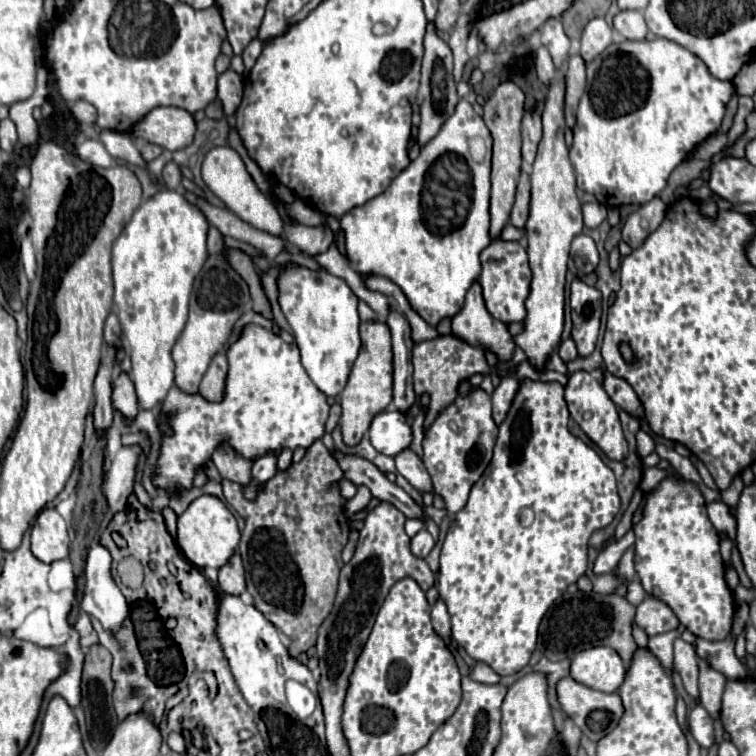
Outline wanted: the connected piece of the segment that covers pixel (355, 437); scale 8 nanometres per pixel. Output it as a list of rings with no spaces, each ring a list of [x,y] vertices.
[[[382,321],[362,323],[360,335],[362,335],[360,355],[354,361],[354,367],[350,371],[350,377],[348,377],[348,383],[346,383],[344,391],[340,393],[340,405],[342,405],[340,429],[342,429],[344,443],[348,447],[358,445],[360,439],[364,437],[364,433],[370,429],[372,419],[392,403],[392,345],[390,345],[390,329]]]

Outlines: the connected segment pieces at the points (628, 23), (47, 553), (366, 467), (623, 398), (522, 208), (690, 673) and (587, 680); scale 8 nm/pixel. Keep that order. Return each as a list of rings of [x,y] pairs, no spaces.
[[[620,11],[614,17],[614,29],[632,41],[642,41],[648,33],[642,11]]]
[[[44,509],[32,527],[32,553],[42,563],[66,559],[70,549],[68,523],[56,509]]]
[[[336,451],[334,457],[340,463],[340,467],[344,471],[344,477],[348,481],[352,481],[354,485],[366,485],[376,499],[392,503],[408,519],[424,521],[422,507],[402,487],[398,487],[396,483],[390,483],[386,479],[386,475],[376,465],[372,465],[370,461],[366,461],[362,457],[356,457],[356,455],[348,455],[346,457],[340,451]]]
[[[604,371],[602,385],[616,405],[620,405],[624,411],[630,411],[634,417],[642,417],[642,403],[638,403],[638,395],[634,395],[634,389],[624,379]]]
[[[522,173],[520,181],[518,181],[518,189],[516,189],[516,201],[514,201],[514,207],[510,213],[510,223],[514,227],[522,229],[526,225],[528,213],[530,213],[530,177],[526,173]]]
[[[676,639],[674,641],[674,669],[678,671],[678,675],[682,677],[682,683],[688,691],[688,695],[692,695],[694,699],[698,697],[698,657],[694,651],[694,645]]]
[[[592,647],[572,659],[570,675],[590,689],[614,693],[624,683],[626,667],[612,647]]]

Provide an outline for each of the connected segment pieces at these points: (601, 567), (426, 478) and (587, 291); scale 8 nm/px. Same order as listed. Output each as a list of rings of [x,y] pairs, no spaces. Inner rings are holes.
[[[626,533],[622,539],[610,543],[606,549],[602,549],[602,551],[598,553],[596,561],[594,561],[594,573],[596,573],[596,575],[606,575],[606,573],[610,573],[610,571],[618,565],[622,553],[624,553],[632,543],[634,543],[634,533]]]
[[[406,449],[402,453],[398,453],[394,457],[396,461],[396,469],[400,475],[404,475],[412,487],[416,487],[420,493],[424,491],[432,491],[432,481],[430,481],[430,475],[424,467],[424,463],[420,461],[420,457],[412,451],[412,449]]]
[[[580,279],[572,281],[570,287],[570,307],[572,307],[572,337],[578,347],[578,355],[586,357],[594,351],[598,331],[600,331],[600,307],[602,295],[596,287],[582,283]]]

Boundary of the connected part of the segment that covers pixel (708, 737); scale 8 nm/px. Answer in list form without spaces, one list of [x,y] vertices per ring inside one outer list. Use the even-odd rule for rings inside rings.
[[[694,707],[690,711],[688,723],[690,723],[690,731],[692,731],[692,737],[696,739],[696,743],[700,747],[708,749],[714,743],[714,727],[712,727],[712,719],[710,719],[708,711],[704,707]]]

